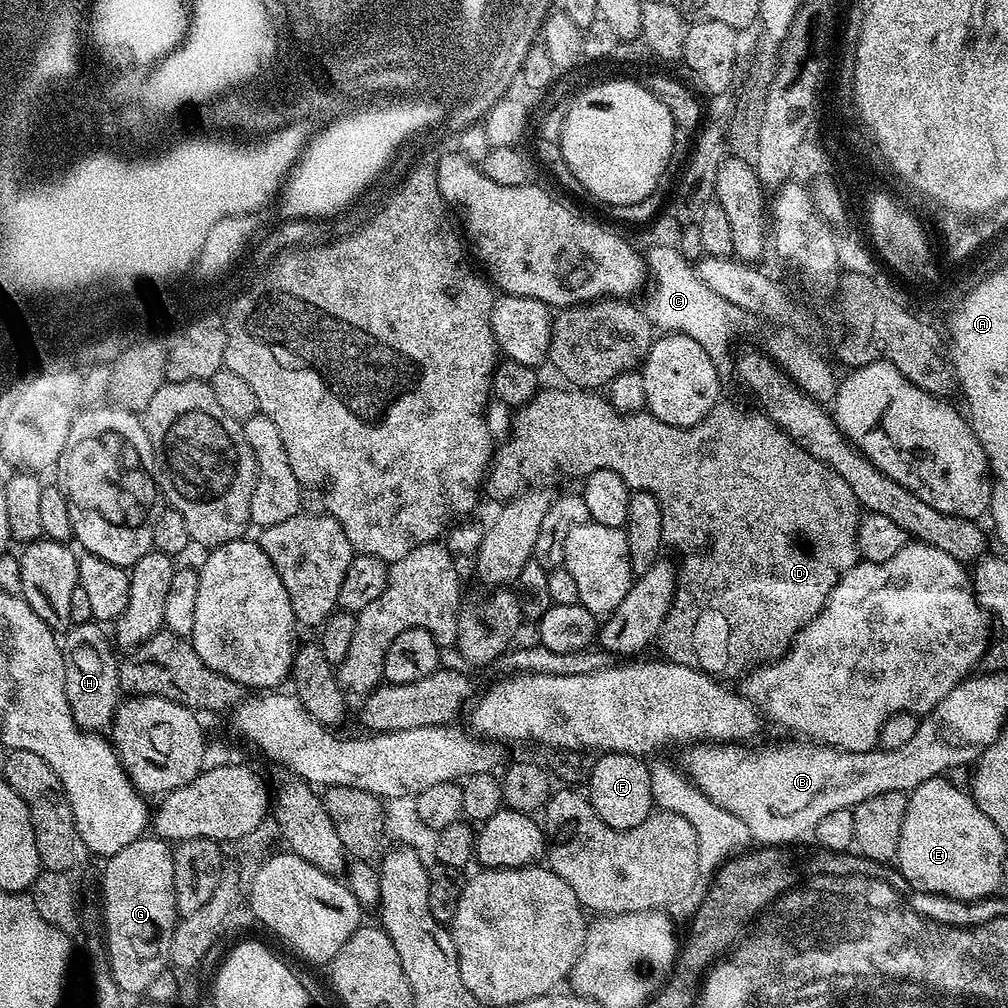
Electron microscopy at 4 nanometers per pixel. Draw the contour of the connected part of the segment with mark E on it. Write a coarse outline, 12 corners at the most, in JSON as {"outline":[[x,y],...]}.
{"outline":[[947,777],[909,793],[895,863],[913,889],[997,893],[1005,833]]}

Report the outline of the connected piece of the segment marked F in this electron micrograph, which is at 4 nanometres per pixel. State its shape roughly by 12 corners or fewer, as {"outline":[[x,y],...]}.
{"outline":[[639,756],[595,757],[586,799],[625,832],[654,811],[651,767]]}

